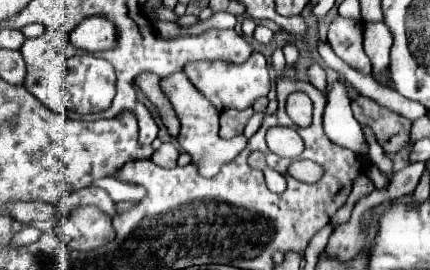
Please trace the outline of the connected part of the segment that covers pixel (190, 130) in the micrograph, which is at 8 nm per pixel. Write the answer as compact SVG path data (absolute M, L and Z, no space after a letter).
M176 72L172 74L172 78L164 78L162 80L162 90L166 92L166 96L170 98L178 118L180 118L180 134L178 134L178 144L182 146L182 150L186 150L192 160L200 166L200 174L210 178L214 174L218 174L220 166L234 160L244 148L246 148L246 138L232 138L232 140L222 140L218 136L218 110L190 84L190 80L186 78L184 72Z

